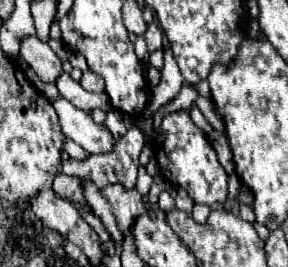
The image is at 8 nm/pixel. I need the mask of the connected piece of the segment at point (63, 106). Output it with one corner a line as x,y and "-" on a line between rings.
59,97
57,101
51,101
51,105
57,109
65,137
73,139
87,153
107,153
115,147
117,141
109,133
109,129
101,123
95,123
89,113
77,109
63,97

